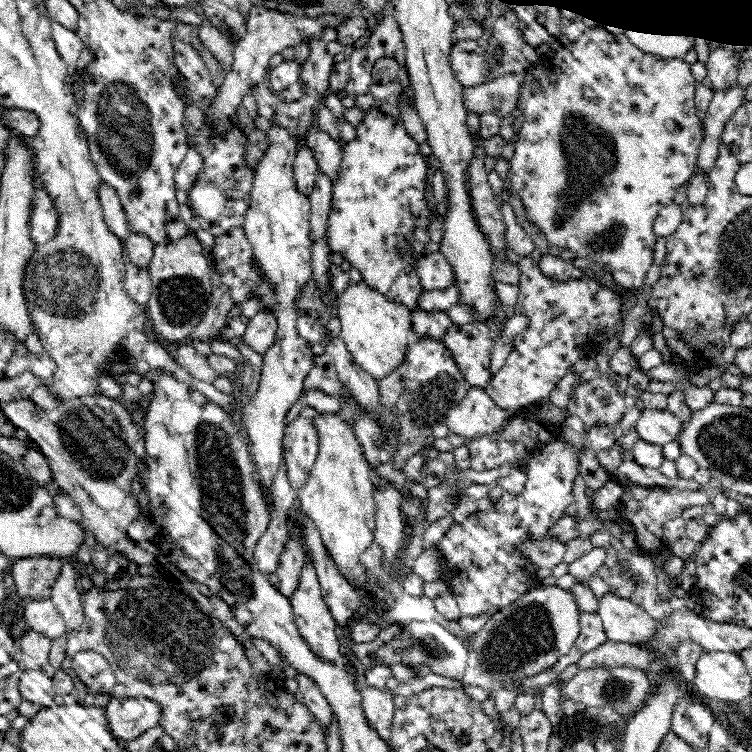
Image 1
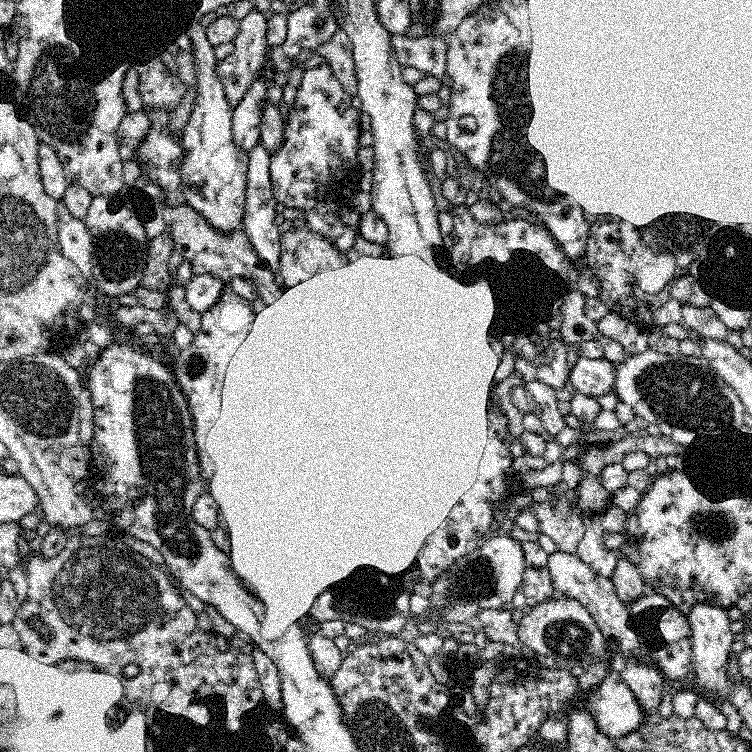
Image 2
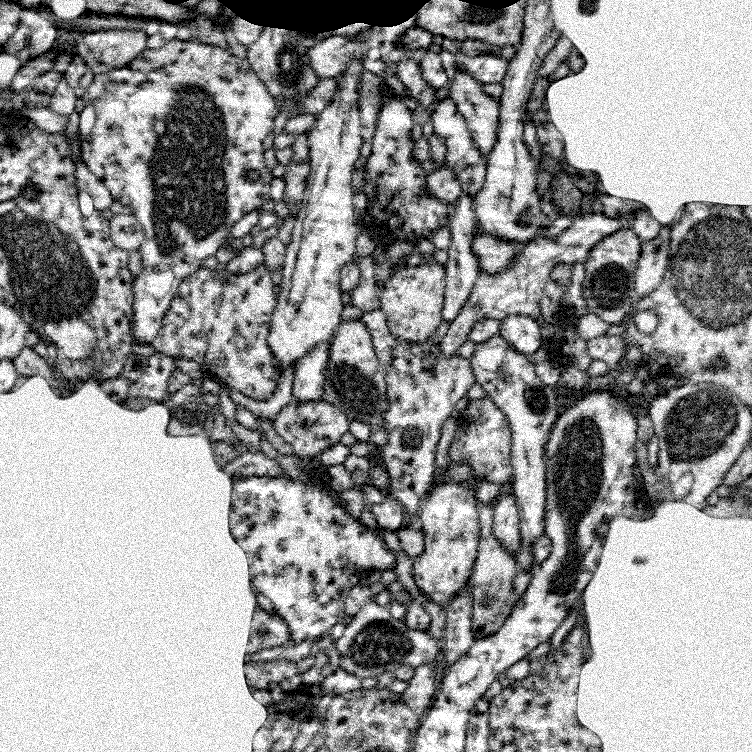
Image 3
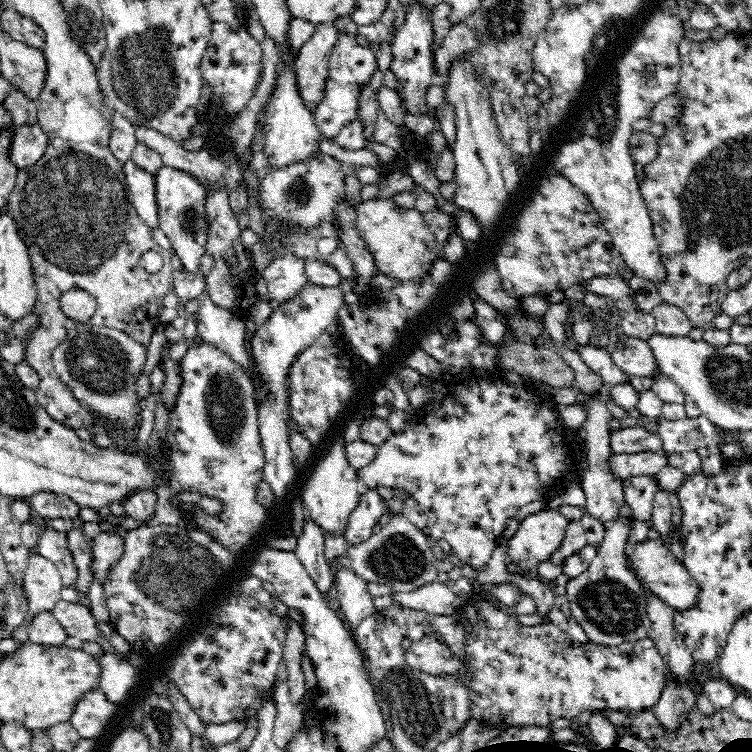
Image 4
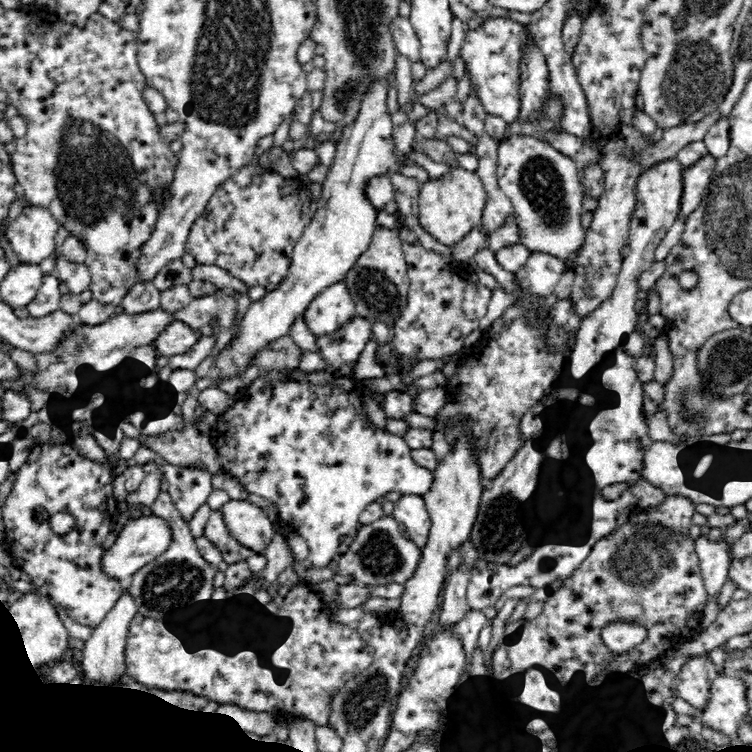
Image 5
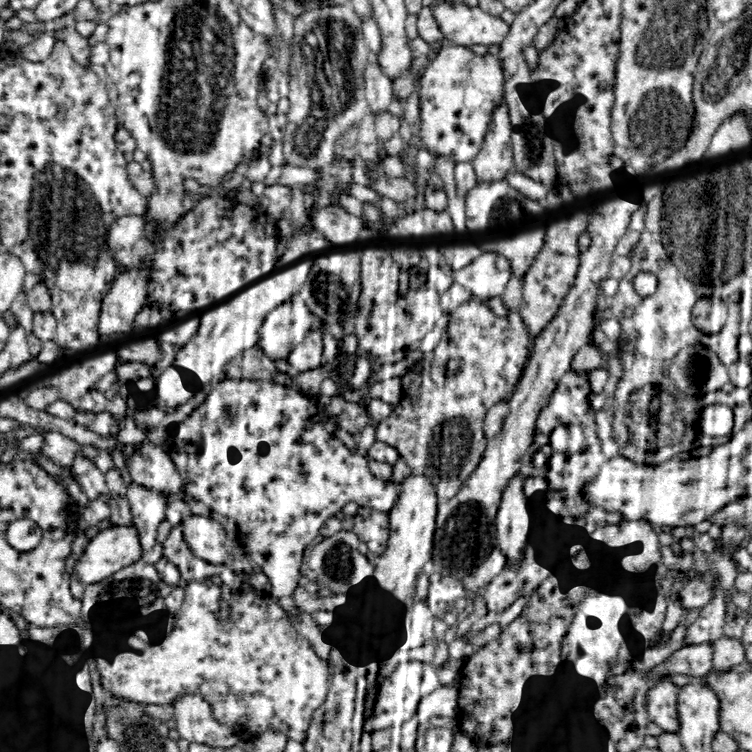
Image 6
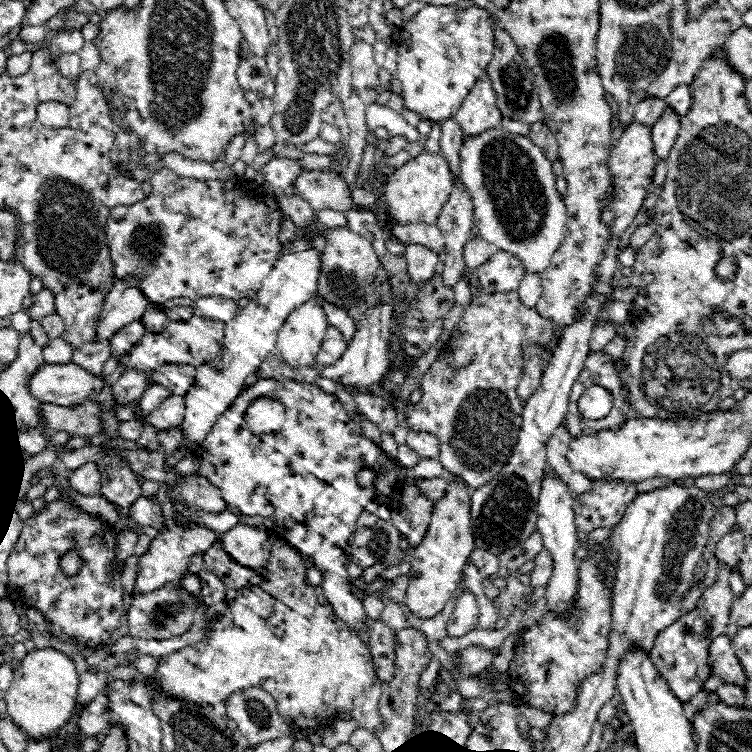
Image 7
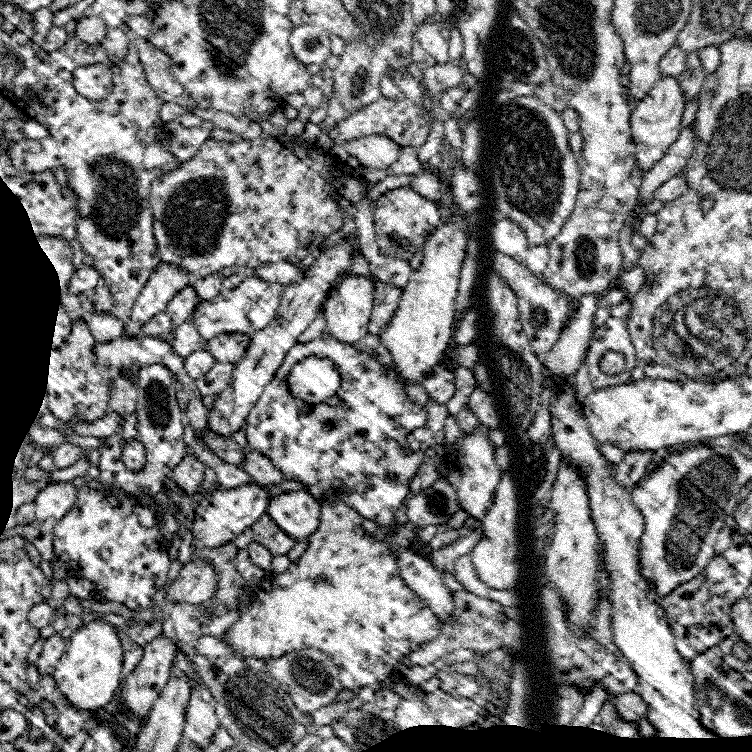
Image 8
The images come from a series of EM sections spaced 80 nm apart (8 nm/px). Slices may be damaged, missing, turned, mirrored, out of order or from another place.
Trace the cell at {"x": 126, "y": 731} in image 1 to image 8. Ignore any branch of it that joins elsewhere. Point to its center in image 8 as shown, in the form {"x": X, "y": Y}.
{"x": 749, "y": 628}

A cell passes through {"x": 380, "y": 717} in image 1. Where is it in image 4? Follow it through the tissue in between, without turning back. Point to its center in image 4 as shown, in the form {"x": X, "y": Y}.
{"x": 352, "y": 599}

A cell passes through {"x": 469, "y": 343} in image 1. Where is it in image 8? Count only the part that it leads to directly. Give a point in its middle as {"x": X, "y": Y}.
{"x": 349, "y": 307}

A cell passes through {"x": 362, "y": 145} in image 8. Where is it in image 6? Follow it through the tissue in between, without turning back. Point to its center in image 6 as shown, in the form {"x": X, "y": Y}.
{"x": 339, "y": 227}

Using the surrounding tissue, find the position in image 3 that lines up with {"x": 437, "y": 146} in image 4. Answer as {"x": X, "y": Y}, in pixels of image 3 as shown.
{"x": 370, "y": 202}

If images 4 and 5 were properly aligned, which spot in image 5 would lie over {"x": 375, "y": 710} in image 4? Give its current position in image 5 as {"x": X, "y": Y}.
{"x": 398, "y": 712}

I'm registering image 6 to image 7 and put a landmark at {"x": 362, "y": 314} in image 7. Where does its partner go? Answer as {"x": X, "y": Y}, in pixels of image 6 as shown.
{"x": 343, "y": 318}

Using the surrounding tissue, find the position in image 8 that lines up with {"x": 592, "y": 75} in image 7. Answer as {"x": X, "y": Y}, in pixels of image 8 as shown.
{"x": 607, "y": 37}

